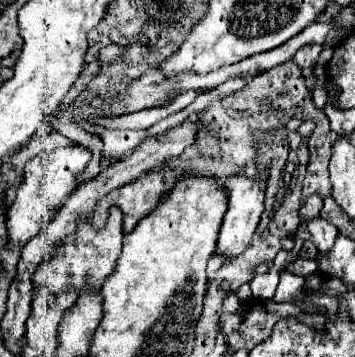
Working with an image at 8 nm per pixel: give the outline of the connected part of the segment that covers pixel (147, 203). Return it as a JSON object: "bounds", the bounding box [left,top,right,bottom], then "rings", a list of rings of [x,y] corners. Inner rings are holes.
{"bounds":[91,168,175,234],"rings":[[[167,168],[165,172],[141,174],[137,180],[113,190],[103,200],[99,200],[93,208],[91,224],[95,228],[105,226],[109,206],[119,206],[123,210],[123,230],[125,234],[129,234],[137,226],[137,222],[147,212],[151,212],[157,206],[157,202],[161,202],[161,198],[173,186],[173,180],[175,174],[171,168]]]}

